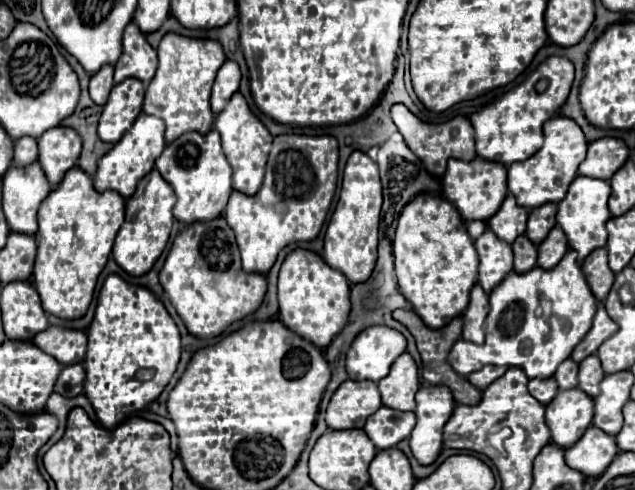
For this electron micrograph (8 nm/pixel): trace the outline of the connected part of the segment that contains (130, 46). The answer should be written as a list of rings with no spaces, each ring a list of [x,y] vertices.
[[[134,21],[128,23],[122,39],[122,55],[114,66],[114,83],[122,83],[128,77],[136,77],[144,81],[144,85],[148,85],[156,73],[156,67],[156,51],[150,47],[138,25]]]

